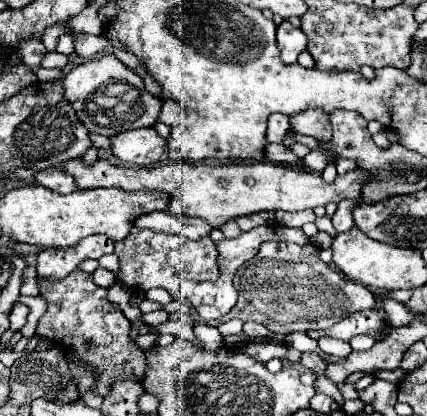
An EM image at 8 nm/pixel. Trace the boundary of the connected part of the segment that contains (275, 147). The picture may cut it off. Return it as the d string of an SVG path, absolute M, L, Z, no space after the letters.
M269 143L265 147L265 161L279 163L279 165L297 165L299 157L285 145L281 143Z

